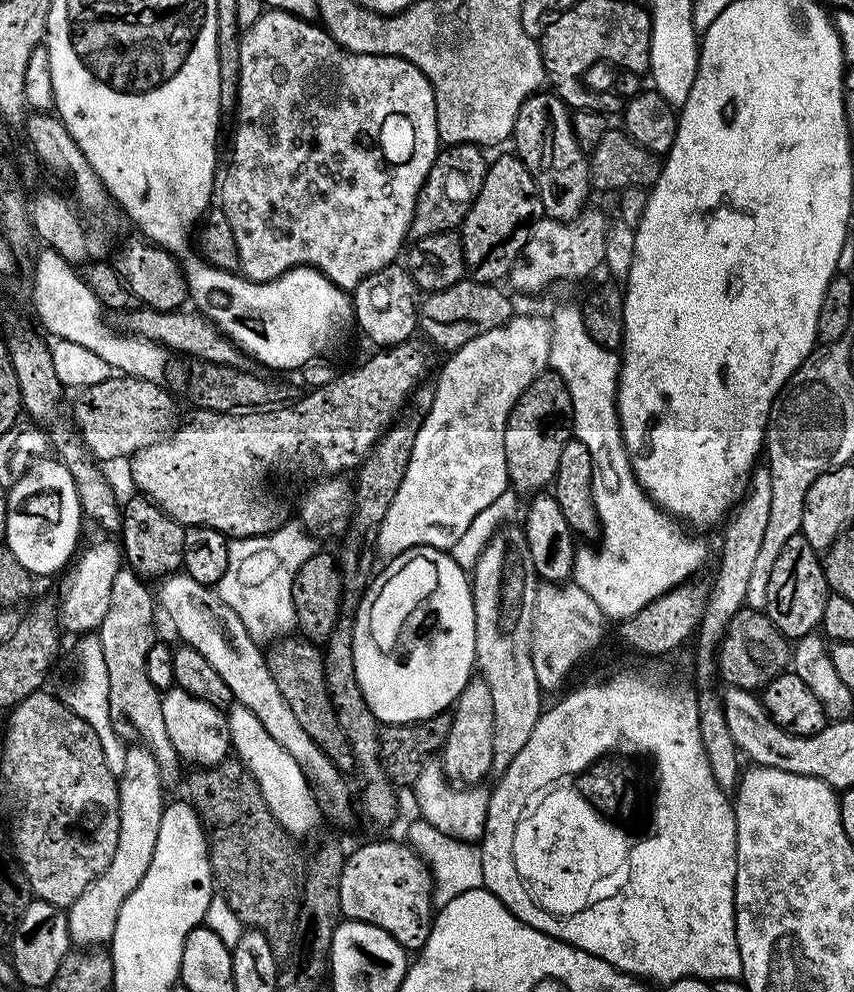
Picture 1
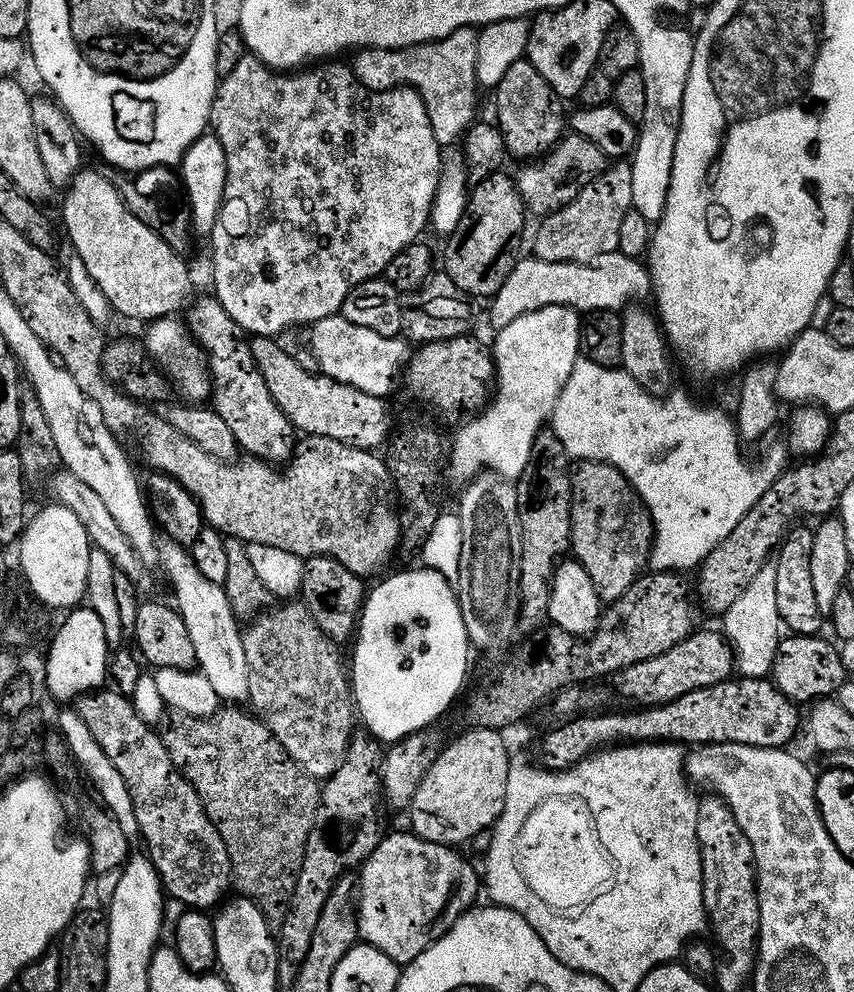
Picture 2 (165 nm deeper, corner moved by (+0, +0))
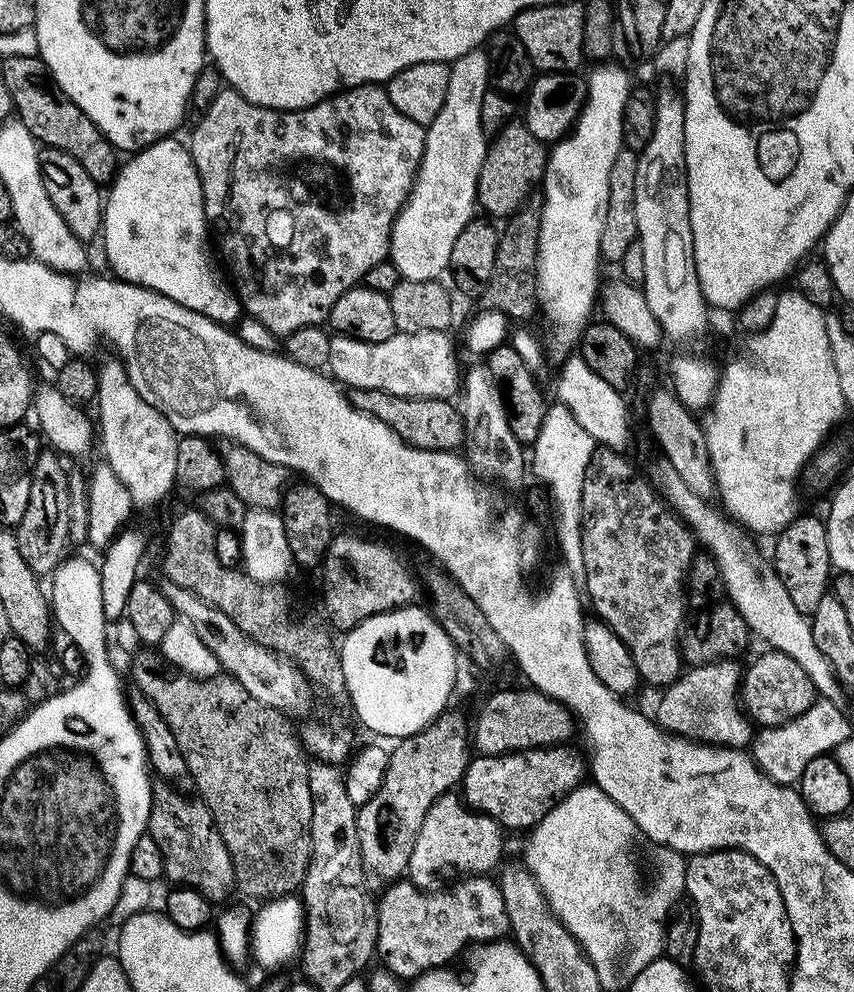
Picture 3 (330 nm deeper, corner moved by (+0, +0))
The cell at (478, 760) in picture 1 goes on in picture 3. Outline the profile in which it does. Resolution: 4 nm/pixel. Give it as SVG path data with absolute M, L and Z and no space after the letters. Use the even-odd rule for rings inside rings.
M459 795L442 796L430 806L422 830L418 830L418 842L414 842L414 854L410 854L407 879L417 888L436 890L457 878L491 873L491 868L504 852L504 835L505 829L495 817L473 811L462 803Z

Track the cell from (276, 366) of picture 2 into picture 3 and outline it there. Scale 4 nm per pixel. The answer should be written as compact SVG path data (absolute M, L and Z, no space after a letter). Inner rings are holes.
M365 388L355 389L351 393L350 399L358 411L386 422L386 426L390 426L390 430L394 430L394 434L398 434L398 438L402 438L415 448L430 450L431 452L456 452L459 449L459 444L461 447L465 443L464 418L461 409L457 405L455 408L451 399L439 400L438 398L422 398L421 396L399 396L398 394L386 394L382 390L366 390Z

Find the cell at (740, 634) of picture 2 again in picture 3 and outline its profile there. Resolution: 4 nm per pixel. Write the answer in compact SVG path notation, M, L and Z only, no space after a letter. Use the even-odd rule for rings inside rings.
M713 662L688 670L692 672L685 671L682 679L667 689L668 696L660 700L660 709L655 716L660 727L665 730L673 728L676 731L673 733L685 739L700 739L716 746L747 745L753 739L754 728L747 719L740 720L738 685L742 680L742 672L732 664L734 663Z

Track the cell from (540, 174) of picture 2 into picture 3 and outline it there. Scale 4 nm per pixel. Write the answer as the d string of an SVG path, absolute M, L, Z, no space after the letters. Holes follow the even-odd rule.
M523 122L505 124L501 132L491 137L488 153L478 174L476 198L479 207L485 208L489 212L489 217L507 218L515 214L529 199L528 191L543 181L548 154L549 149L546 145L538 138L534 138L534 134L530 134L530 130L526 130Z

